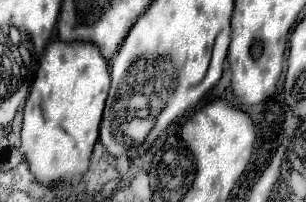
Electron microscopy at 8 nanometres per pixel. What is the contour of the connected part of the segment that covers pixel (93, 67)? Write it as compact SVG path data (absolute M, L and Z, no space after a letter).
M50 42L46 46L46 54L40 60L40 68L36 72L36 80L30 88L26 106L24 106L24 126L22 126L22 142L20 150L30 166L30 172L40 184L78 184L82 182L84 172L90 166L90 154L94 144L98 142L102 110L108 98L110 88L110 70L108 60L102 58L98 46L88 42Z

